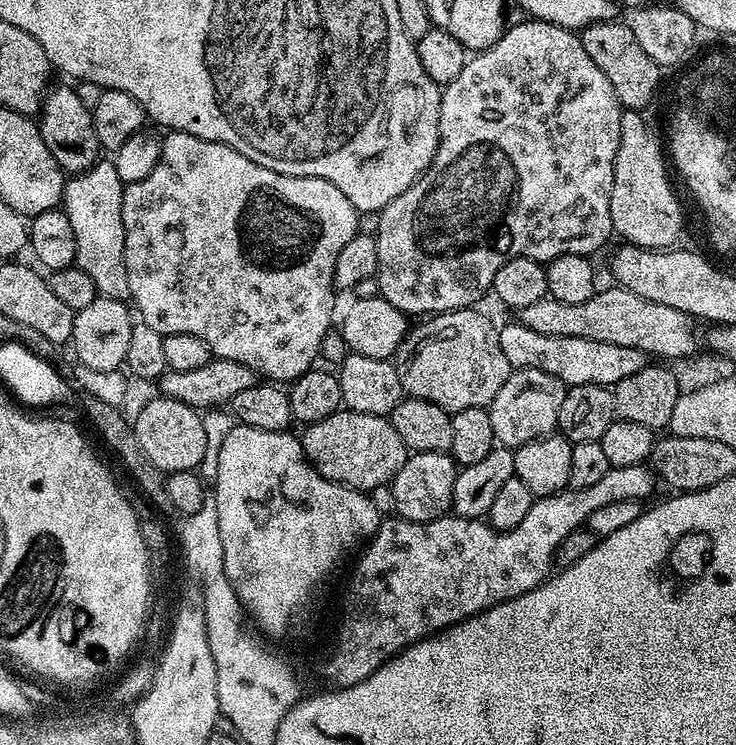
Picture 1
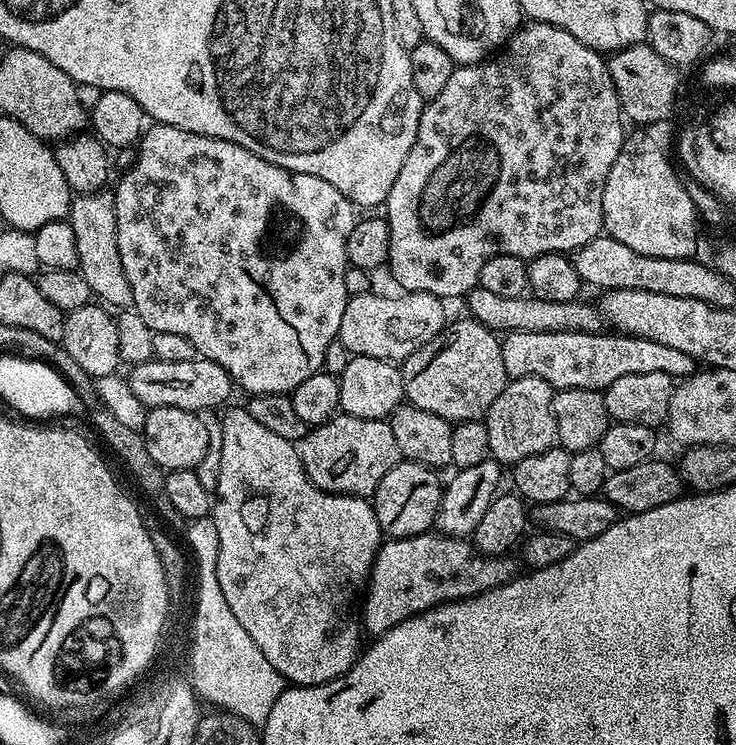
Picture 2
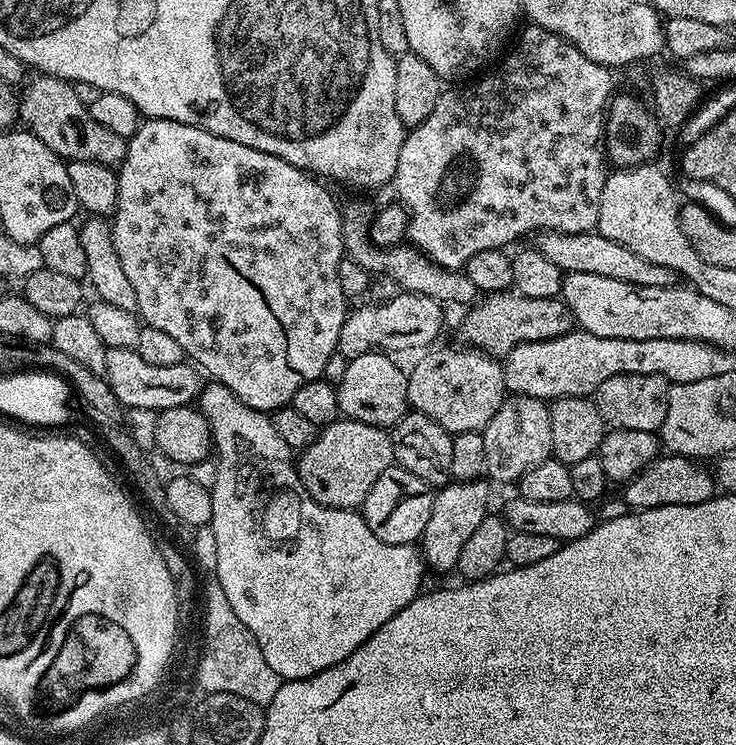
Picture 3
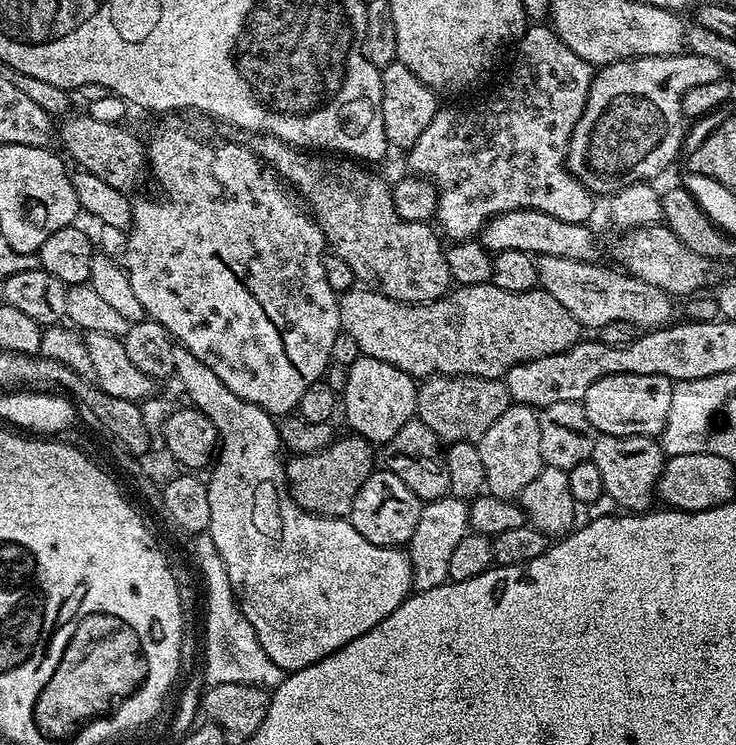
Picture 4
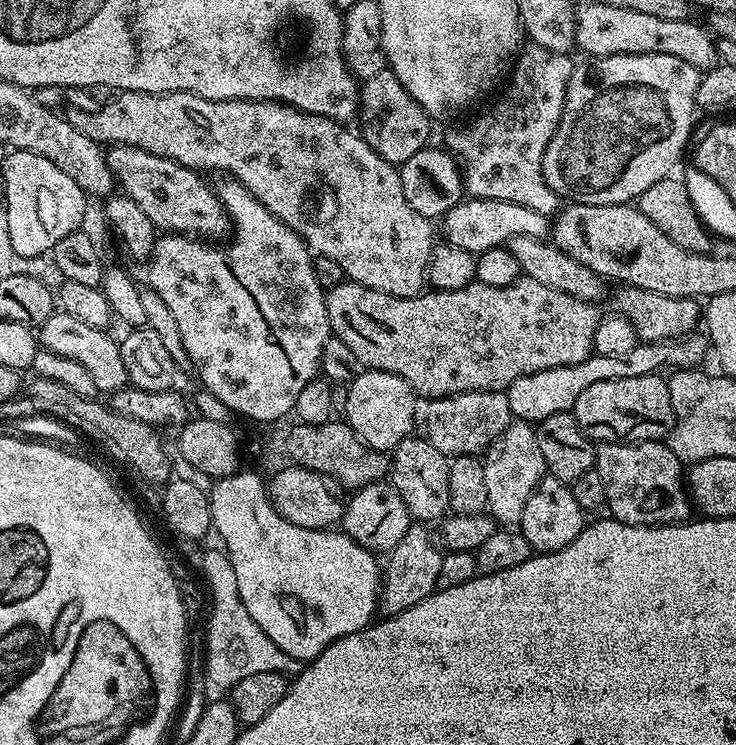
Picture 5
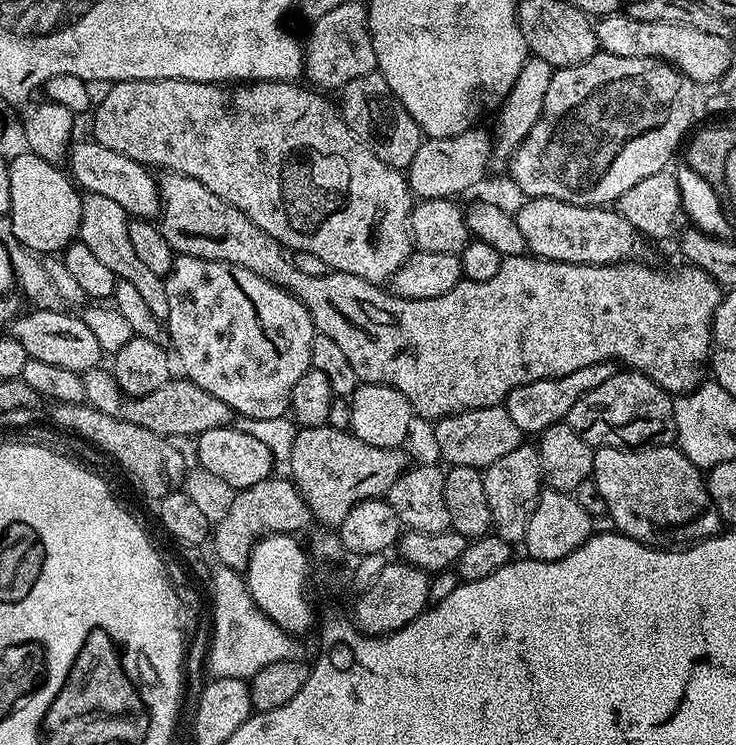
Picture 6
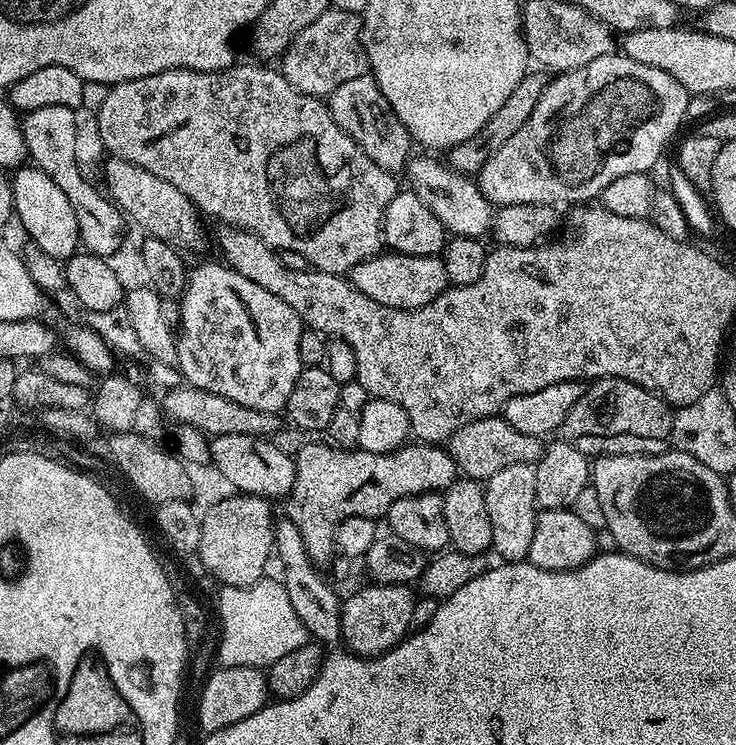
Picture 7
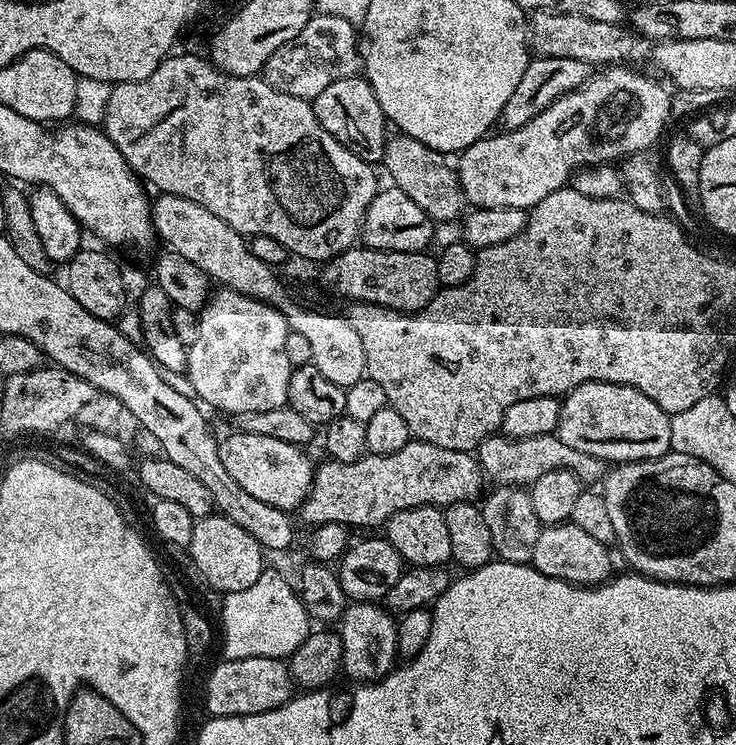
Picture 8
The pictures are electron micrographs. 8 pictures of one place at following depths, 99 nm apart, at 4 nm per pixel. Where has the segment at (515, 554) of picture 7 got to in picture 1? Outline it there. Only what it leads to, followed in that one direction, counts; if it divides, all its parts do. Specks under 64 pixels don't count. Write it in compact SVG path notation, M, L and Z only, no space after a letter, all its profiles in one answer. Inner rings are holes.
M515 369L487 407L497 445L515 450L526 442L553 435L557 431L558 410L562 406L565 391L566 385L554 378L554 374L546 374L546 370Z

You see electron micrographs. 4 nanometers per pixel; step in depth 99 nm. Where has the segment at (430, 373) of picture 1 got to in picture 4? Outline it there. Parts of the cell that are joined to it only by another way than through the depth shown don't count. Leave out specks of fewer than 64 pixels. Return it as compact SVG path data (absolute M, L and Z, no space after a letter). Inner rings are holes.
M430 376L416 393L416 416L445 445L478 442L498 417L508 409L508 391L503 379L487 380L477 376Z

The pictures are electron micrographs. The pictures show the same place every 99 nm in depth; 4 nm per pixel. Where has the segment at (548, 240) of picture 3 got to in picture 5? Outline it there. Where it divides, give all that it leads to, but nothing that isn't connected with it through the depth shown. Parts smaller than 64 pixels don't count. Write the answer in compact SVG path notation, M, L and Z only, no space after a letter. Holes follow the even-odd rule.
M461 199L442 218L444 224L443 239L454 246L462 246L462 250L470 250L479 254L507 245L508 241L519 236L533 236L545 239L550 232L549 217L538 214L538 210L530 210L530 206L518 206L518 202L502 202L501 200Z

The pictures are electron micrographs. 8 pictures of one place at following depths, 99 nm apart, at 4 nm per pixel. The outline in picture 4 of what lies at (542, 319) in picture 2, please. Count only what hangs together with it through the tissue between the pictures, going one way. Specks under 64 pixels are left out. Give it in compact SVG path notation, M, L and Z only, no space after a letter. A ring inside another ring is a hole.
M263 134L253 135L251 140L252 151L303 201L316 225L323 230L327 247L335 256L342 258L350 270L354 270L357 281L383 292L401 304L428 304L431 300L448 295L454 281L445 245L440 245L441 237L432 233L431 223L419 224L402 219L398 210L394 210L389 181L371 172L368 169L371 167L339 154L313 154Z

